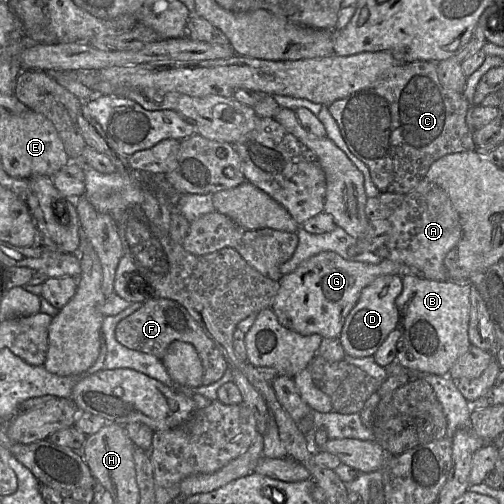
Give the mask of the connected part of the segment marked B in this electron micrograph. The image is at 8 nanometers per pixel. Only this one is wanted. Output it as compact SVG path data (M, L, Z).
M415 274L402 277L403 289L396 298L398 310L397 327L404 336L402 348L397 352L395 361L413 372L446 376L455 361L467 352L471 343L468 337L469 317L471 311L471 283L456 284L450 281L434 281Z

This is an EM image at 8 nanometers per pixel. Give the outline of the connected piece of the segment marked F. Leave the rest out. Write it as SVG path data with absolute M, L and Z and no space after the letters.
M151 297L140 309L118 323L115 330L115 337L123 346L154 355L160 360L164 358L168 347L174 341L183 341L192 344L203 366L202 386L209 385L221 379L229 367L216 342L190 315L184 306L171 299Z

